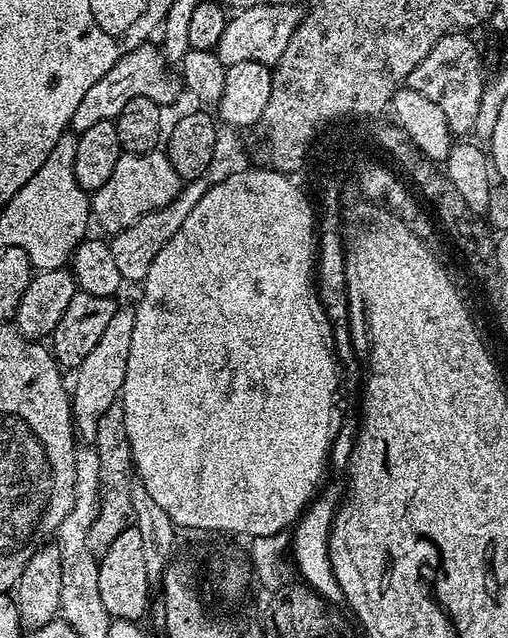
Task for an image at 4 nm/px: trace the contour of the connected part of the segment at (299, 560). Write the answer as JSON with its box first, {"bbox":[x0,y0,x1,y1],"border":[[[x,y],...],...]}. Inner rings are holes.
{"bbox":[290,483,346,606],"border":[[[323,483],[319,493],[307,504],[302,515],[292,525],[290,550],[292,563],[297,575],[312,590],[318,590],[320,596],[333,606],[346,604],[346,596],[340,590],[340,582],[336,582],[336,574],[332,570],[330,561],[330,531],[334,525],[334,515],[338,512],[338,505],[344,495],[341,483]]]}

